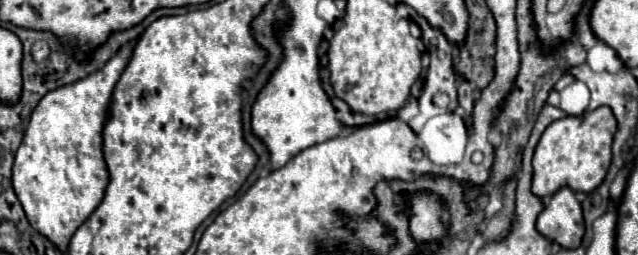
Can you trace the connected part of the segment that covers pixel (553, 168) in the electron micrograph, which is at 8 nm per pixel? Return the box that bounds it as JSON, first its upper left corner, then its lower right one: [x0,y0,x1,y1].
[533,106,617,198]

